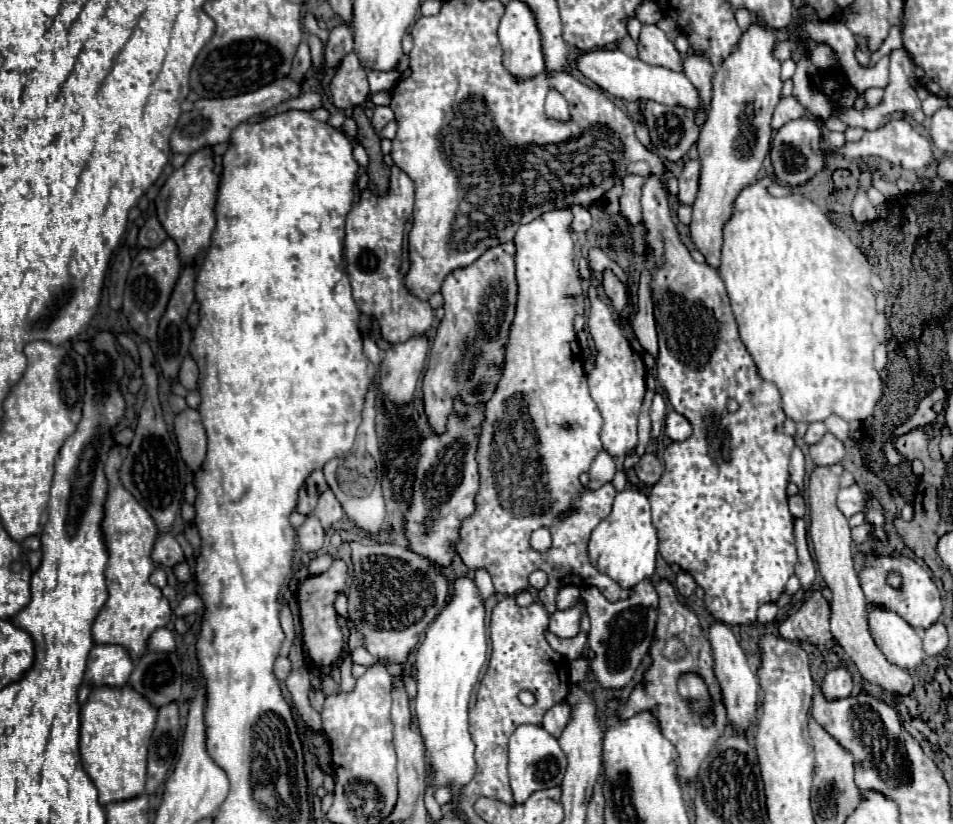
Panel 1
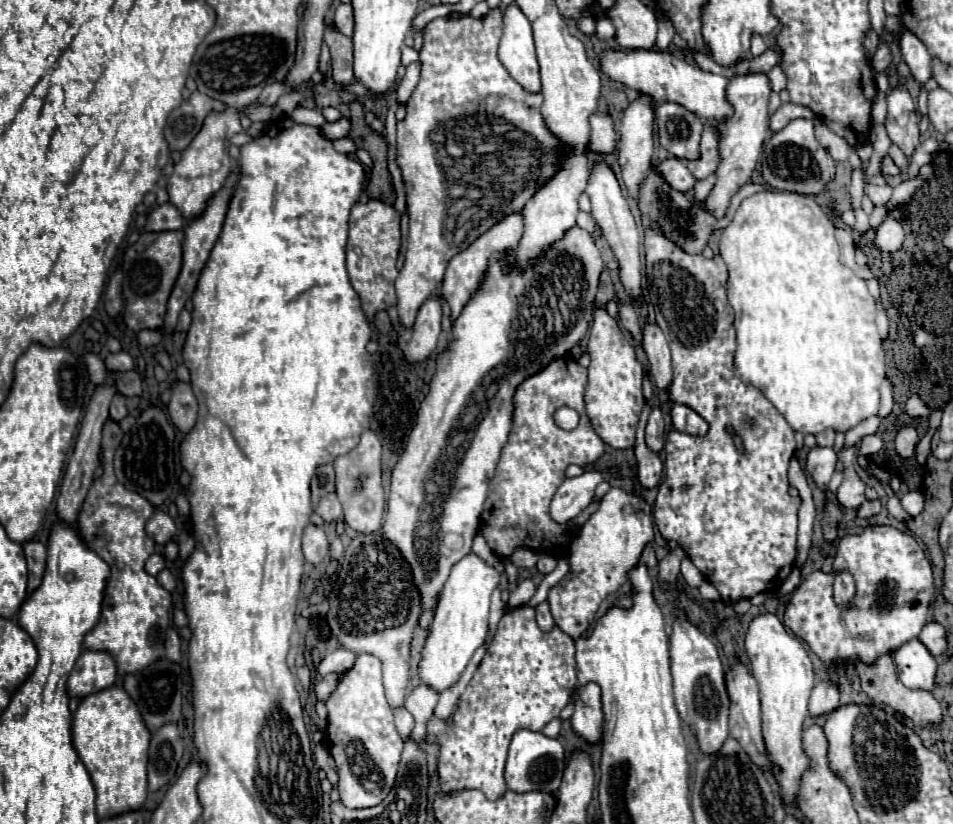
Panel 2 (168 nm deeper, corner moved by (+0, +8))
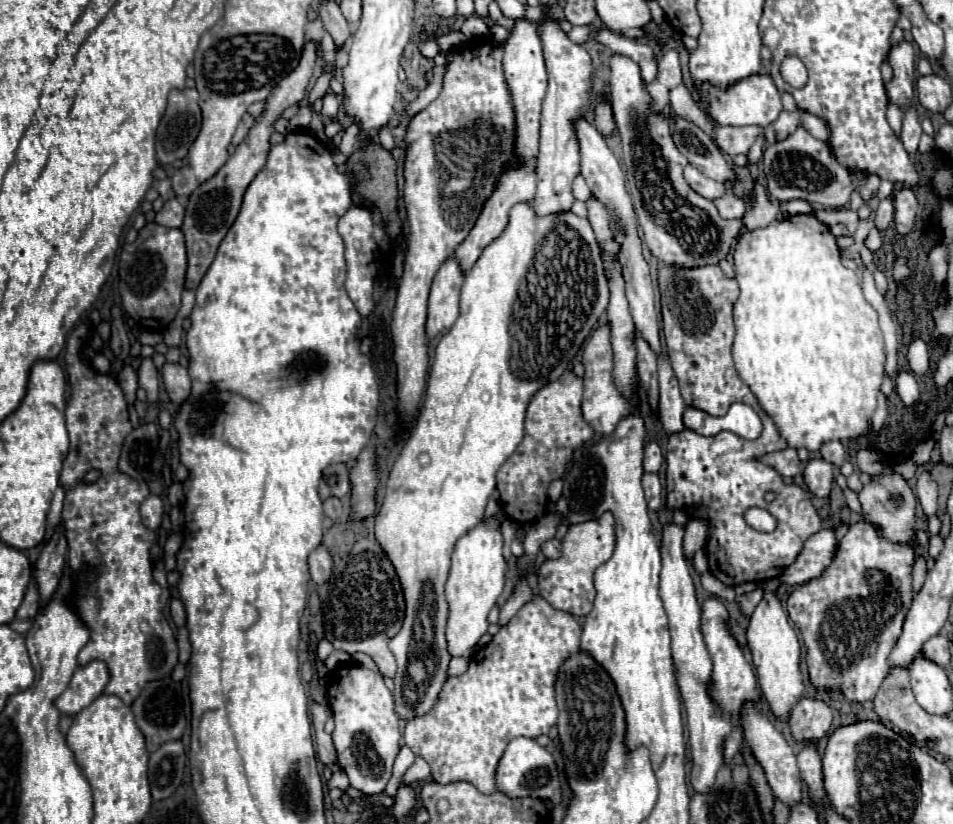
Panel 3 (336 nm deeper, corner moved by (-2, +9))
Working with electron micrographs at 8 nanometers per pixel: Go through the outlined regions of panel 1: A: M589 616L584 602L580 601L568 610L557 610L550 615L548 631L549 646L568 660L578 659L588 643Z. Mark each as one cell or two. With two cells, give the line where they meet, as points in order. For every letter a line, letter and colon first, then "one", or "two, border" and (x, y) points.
A: two, border (585, 614), (579, 619), (578, 631), (574, 636), (556, 636), (548, 629)

